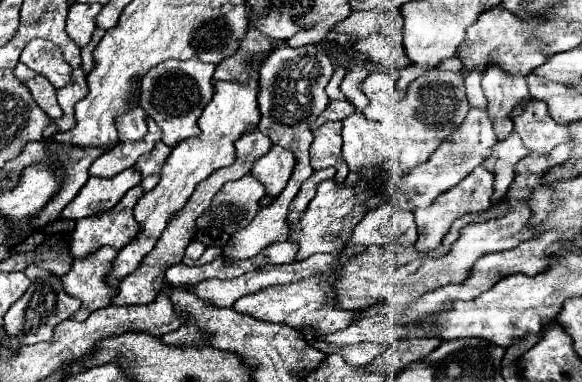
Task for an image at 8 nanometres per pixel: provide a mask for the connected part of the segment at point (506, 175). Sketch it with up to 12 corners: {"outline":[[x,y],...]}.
{"outline":[[519,134],[493,146],[483,166],[495,174],[493,204],[515,176],[515,164],[529,150]]}

